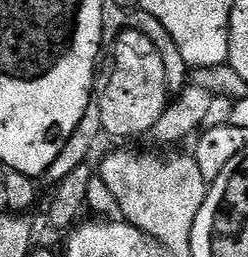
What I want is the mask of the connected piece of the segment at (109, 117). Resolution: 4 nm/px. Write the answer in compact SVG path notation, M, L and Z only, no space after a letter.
M124 30L112 44L112 65L104 80L104 89L99 89L98 113L100 127L112 136L147 137L148 131L170 103L170 89L166 82L166 66L160 60L158 46L146 38L146 34Z

